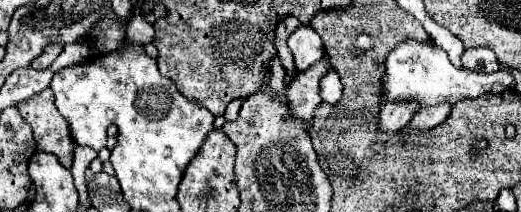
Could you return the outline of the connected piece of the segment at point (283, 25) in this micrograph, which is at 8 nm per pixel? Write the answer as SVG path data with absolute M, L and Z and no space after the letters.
M287 17L287 19L279 19L277 23L277 31L275 31L275 49L277 49L277 55L281 59L281 65L285 67L287 75L291 77L295 73L295 63L293 63L293 57L291 57L291 51L287 47L287 37L299 27L301 23L295 19L295 17Z

